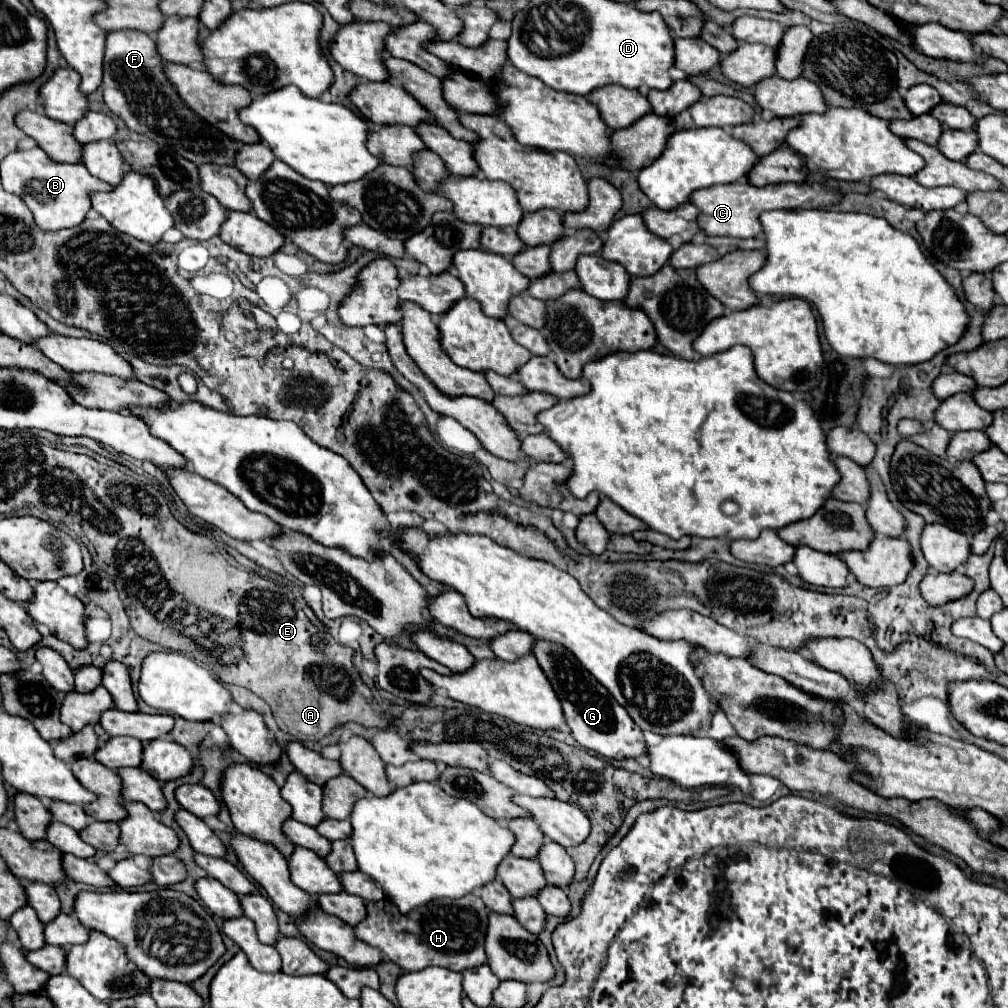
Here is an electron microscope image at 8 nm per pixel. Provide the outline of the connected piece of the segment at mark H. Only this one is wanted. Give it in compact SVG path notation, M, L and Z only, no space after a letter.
M477 894L463 898L437 898L421 912L401 914L391 900L367 902L367 918L355 926L357 938L383 952L383 958L395 962L405 972L425 970L429 966L441 966L453 972L471 970L487 964L485 934L487 934L489 910Z

